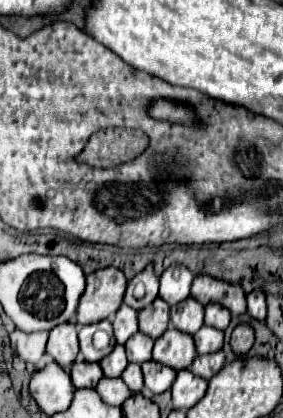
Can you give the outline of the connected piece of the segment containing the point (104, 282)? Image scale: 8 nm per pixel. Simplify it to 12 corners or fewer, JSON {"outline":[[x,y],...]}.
{"outline":[[118,268],[86,278],[78,322],[94,324],[116,314],[128,280]]}

